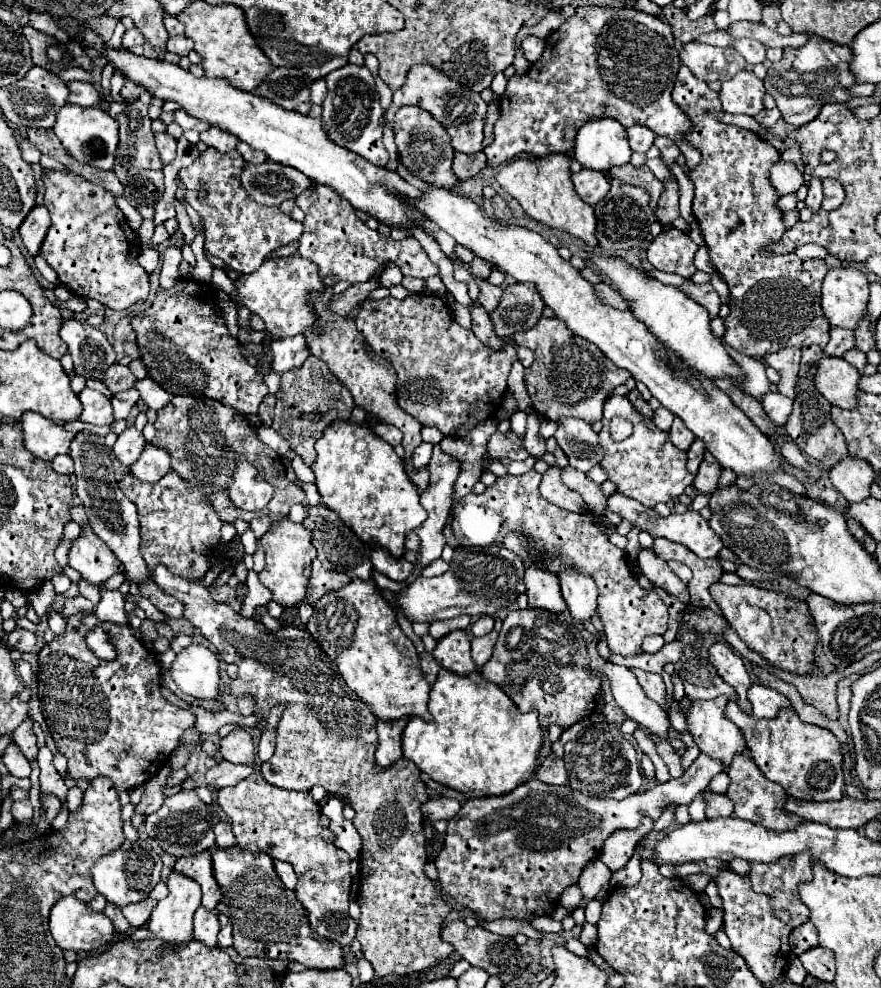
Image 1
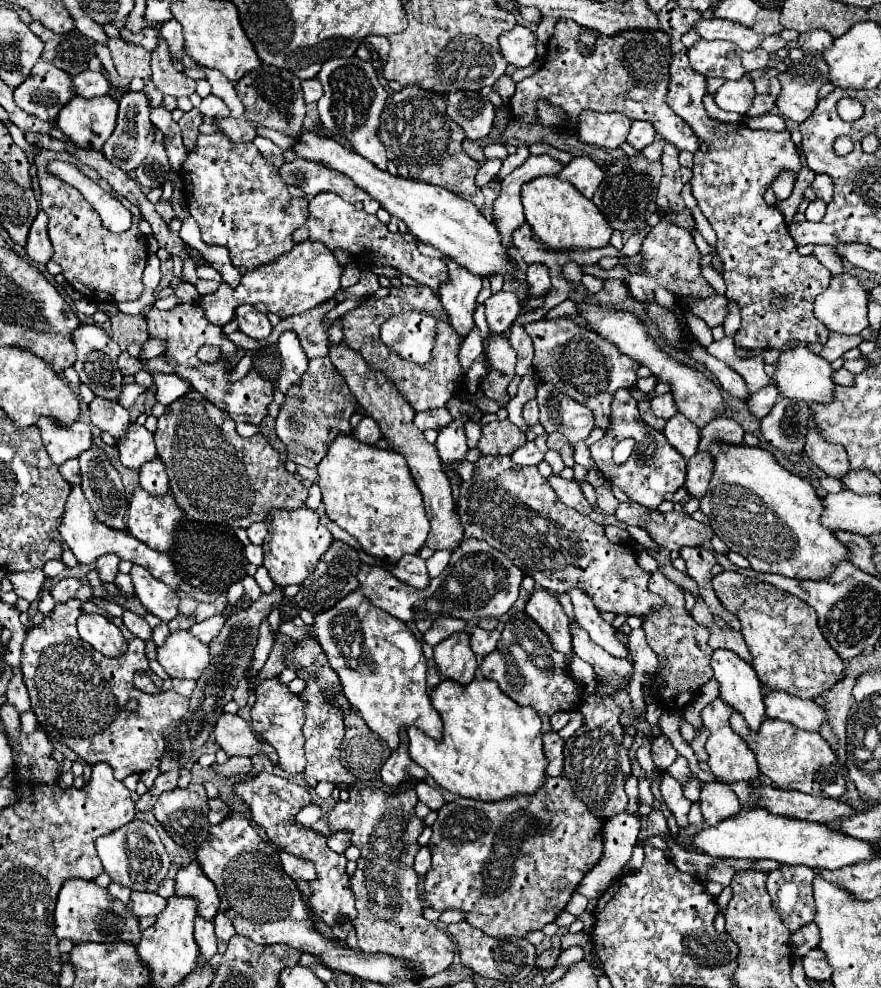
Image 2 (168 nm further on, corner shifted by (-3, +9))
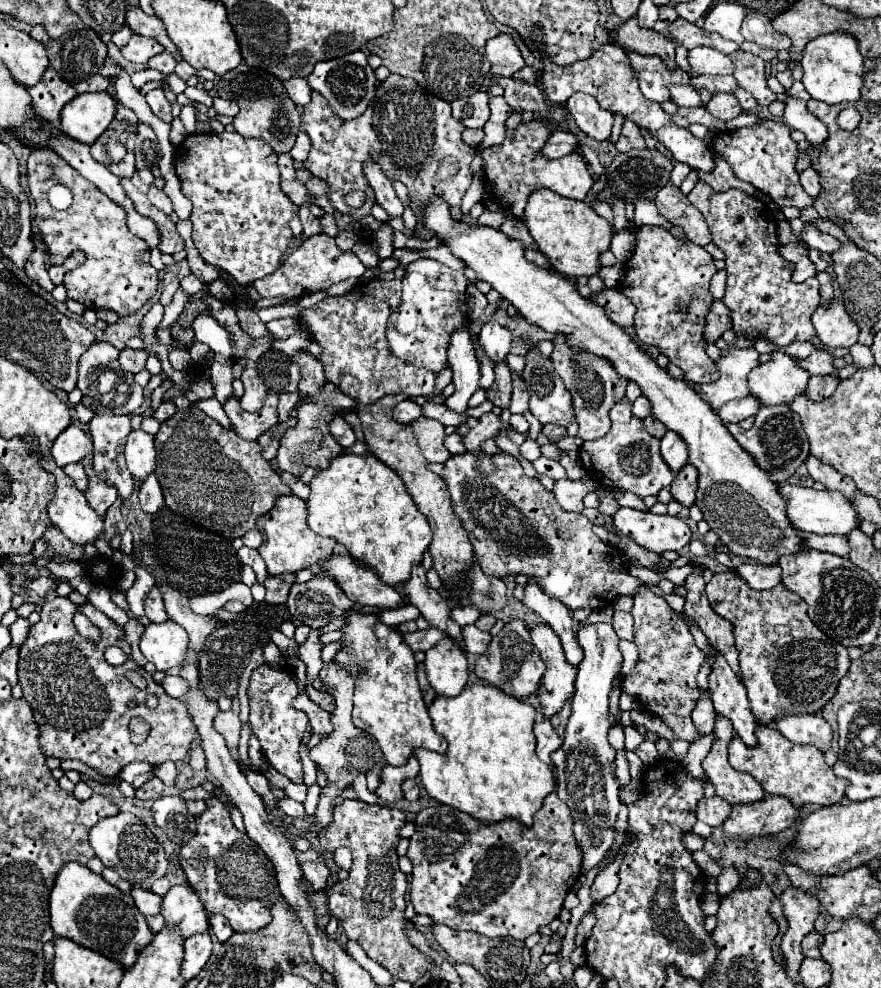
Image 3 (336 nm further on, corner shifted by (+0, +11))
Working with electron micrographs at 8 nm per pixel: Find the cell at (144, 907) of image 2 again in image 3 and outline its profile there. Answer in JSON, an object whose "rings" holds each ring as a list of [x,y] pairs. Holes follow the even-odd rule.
{"rings":[[[134,887],[132,897],[134,897],[136,907],[140,909],[142,915],[158,915],[162,911],[162,897],[152,891],[144,891],[144,889]]]}

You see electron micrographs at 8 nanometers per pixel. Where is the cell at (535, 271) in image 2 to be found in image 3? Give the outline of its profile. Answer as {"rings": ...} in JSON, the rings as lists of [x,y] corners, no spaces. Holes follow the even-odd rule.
{"rings":[[[528,249],[526,251],[526,259],[530,261],[530,263],[534,263],[536,267],[542,267],[542,269],[550,269],[550,263],[548,263],[548,259],[540,253],[540,251],[536,251],[536,249]]]}

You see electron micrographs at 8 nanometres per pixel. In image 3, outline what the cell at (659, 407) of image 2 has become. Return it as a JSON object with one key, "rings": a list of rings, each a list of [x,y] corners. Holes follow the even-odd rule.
{"rings":[[[640,395],[640,397],[634,401],[632,413],[634,413],[636,417],[644,419],[644,417],[648,417],[648,415],[652,413],[652,403],[650,403],[650,401],[646,401],[646,397],[644,397],[644,395]]]}

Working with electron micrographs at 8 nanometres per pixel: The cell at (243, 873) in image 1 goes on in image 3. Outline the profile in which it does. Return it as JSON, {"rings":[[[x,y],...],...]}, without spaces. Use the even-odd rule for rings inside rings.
{"rings":[[[216,797],[206,799],[206,803],[206,813],[196,817],[194,841],[184,843],[180,849],[180,863],[186,879],[198,889],[206,911],[224,915],[234,931],[248,933],[264,929],[272,921],[270,911],[274,901],[282,897],[274,865],[246,833],[234,827],[228,809]]]}

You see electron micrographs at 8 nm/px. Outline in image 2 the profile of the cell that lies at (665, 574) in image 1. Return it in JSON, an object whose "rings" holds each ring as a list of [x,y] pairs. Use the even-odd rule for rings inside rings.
{"rings":[[[661,571],[651,573],[649,591],[659,595],[665,601],[663,607],[641,617],[643,631],[647,635],[647,643],[659,657],[659,669],[655,675],[655,697],[657,701],[661,701],[659,705],[665,711],[677,713],[677,711],[683,711],[687,703],[693,699],[693,695],[713,677],[713,671],[709,665],[713,649],[707,643],[709,631],[693,621],[693,617],[685,609],[681,587],[671,583]]]}

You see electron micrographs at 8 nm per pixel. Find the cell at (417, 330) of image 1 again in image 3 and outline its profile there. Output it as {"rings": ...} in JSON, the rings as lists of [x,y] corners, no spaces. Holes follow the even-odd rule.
{"rings":[[[400,279],[360,281],[350,293],[342,297],[328,297],[316,307],[302,313],[302,321],[312,331],[314,341],[322,345],[320,361],[326,377],[336,383],[346,395],[368,405],[388,393],[404,393],[406,397],[420,397],[434,393],[436,375],[430,369],[418,369],[414,365],[394,359],[386,345],[386,321],[390,311],[398,307],[402,297]]]}

